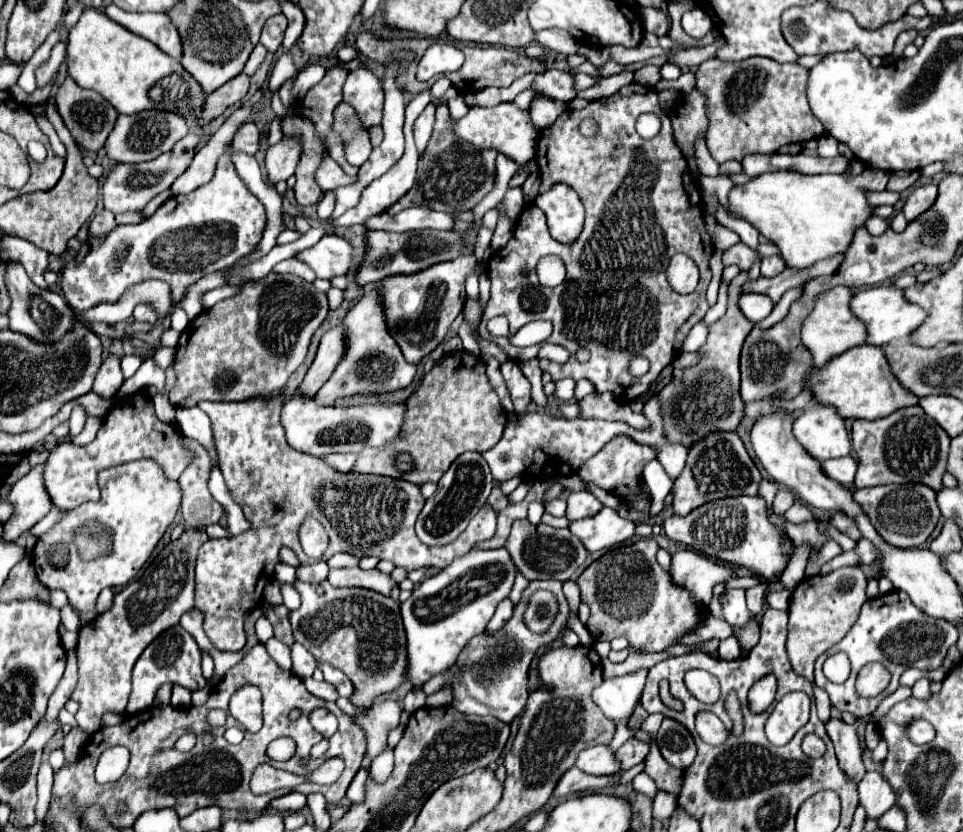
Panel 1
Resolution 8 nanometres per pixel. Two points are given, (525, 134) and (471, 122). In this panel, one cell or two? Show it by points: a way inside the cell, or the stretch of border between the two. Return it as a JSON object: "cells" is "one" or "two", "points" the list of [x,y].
{"cells":"one","points":[[498,125]]}

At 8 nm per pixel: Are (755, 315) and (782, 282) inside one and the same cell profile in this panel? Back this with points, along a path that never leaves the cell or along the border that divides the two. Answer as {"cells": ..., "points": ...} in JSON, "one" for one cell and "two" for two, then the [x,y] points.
{"cells":"two","points":[[743,292],[752,291],[758,294],[769,296],[775,305]]}

